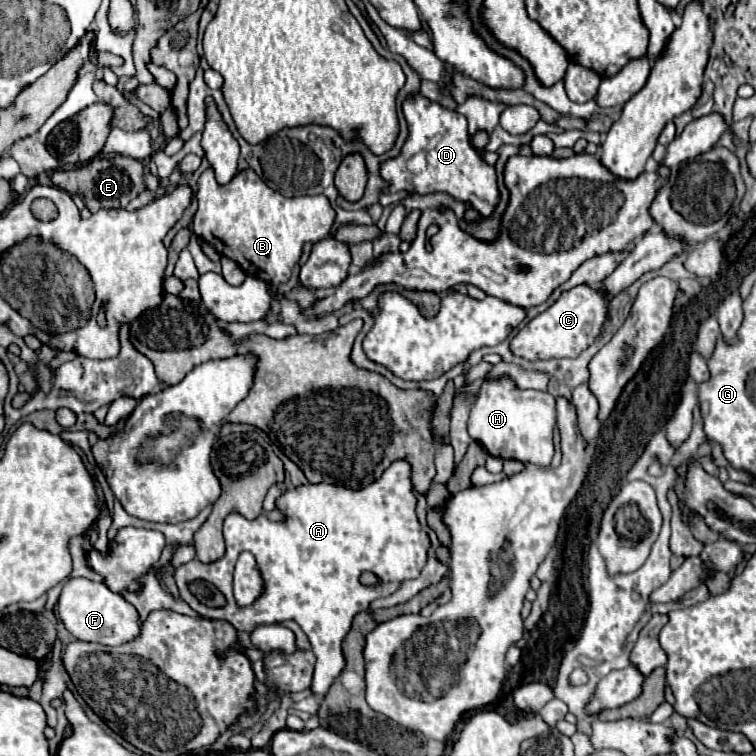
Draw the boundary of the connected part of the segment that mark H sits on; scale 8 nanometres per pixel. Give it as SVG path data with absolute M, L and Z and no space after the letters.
M486 380L478 390L478 400L472 406L468 432L480 442L488 454L500 458L514 458L520 462L532 462L538 466L548 466L554 456L554 396L548 392L520 390L510 380Z

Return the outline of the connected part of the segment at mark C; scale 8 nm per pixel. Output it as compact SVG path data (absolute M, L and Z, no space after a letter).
M576 286L562 296L542 314L532 318L510 342L512 354L524 360L552 360L552 358L576 358L598 336L608 314L608 302L598 296L598 290L590 286Z

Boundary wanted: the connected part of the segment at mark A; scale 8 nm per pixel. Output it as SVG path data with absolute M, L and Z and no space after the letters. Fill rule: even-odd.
M396 460L380 480L370 484L362 490L350 490L336 484L312 484L312 486L300 486L296 488L296 516L290 516L284 522L270 522L266 516L260 516L258 520L246 520L244 516L230 514L223 523L223 536L225 540L225 554L218 564L198 564L198 560L190 560L188 564L182 564L176 568L176 584L182 594L182 600L188 602L200 616L212 618L212 620L226 620L236 626L238 632L252 632L260 624L272 624L282 620L294 620L300 624L300 628L306 632L310 646L316 654L316 670L312 680L312 694L322 698L326 696L330 684L338 678L338 674L344 668L344 656L342 656L342 638L350 630L352 618L368 610L370 602L382 596L392 594L402 580L416 578L420 570L426 564L426 552L430 548L428 536L422 532L422 526L416 518L416 496L410 484L410 464L404 460ZM242 550L248 550L254 554L262 582L266 582L266 590L258 596L258 600L252 606L238 606L232 594L232 572L234 562ZM364 570L370 570L380 580L378 586L362 586L360 574ZM204 580L214 584L224 596L226 606L224 608L208 608L200 604L192 592L190 582Z

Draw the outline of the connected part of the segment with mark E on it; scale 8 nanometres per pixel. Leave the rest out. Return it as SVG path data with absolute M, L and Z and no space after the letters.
M114 156L114 158L92 158L86 166L78 170L56 170L52 174L52 184L60 190L66 190L70 196L80 194L82 202L90 212L98 212L100 208L126 208L132 198L136 198L144 188L144 166L130 156Z

